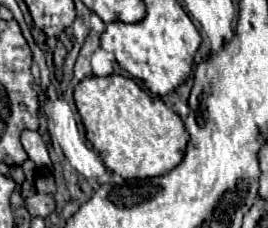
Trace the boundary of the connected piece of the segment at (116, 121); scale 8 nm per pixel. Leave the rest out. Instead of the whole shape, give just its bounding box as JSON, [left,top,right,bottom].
[74,77,190,179]

